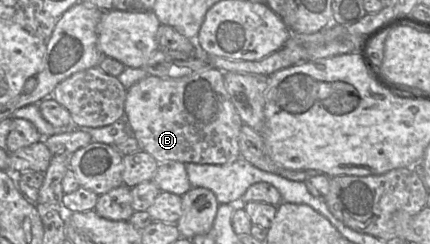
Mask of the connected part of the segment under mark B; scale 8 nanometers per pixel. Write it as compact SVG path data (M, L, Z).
M209 68L181 79L167 80L147 76L130 87L125 99L124 119L129 132L136 138L139 149L150 154L159 164L177 161L184 164L223 165L241 157L238 137L244 123L226 91L224 74L223 71Z

